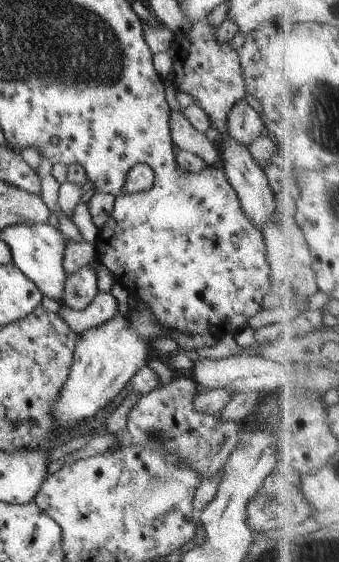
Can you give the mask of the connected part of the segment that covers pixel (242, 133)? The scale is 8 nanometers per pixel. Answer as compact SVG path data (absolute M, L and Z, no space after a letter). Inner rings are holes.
M244 97L229 110L226 130L230 138L246 146L253 141L261 142L265 136L261 117L247 104Z

